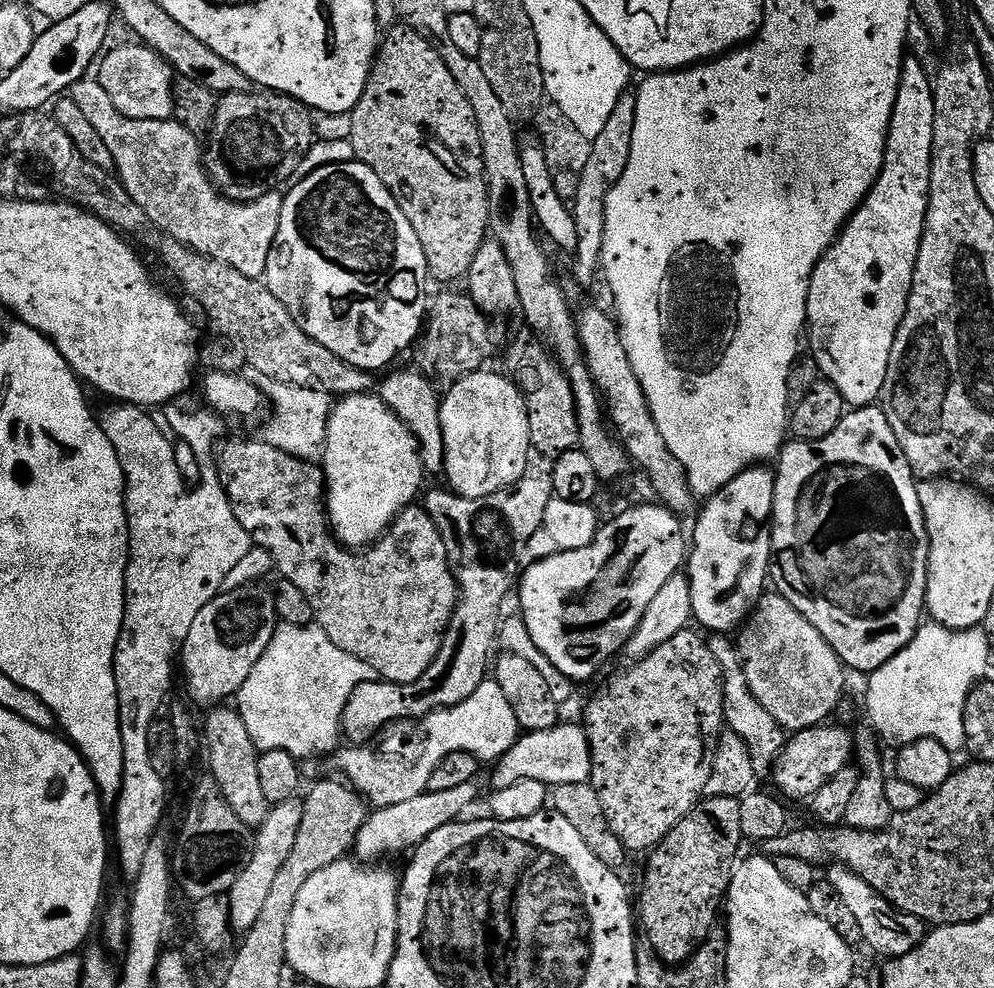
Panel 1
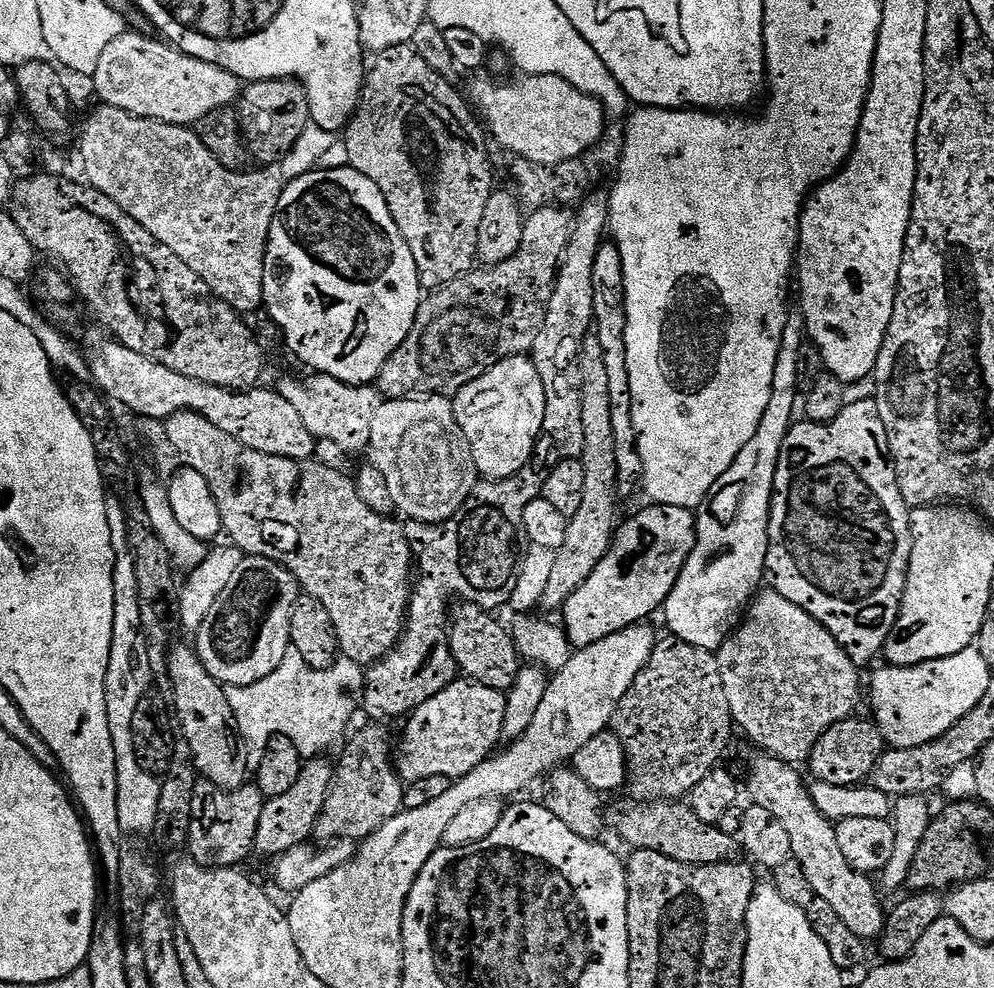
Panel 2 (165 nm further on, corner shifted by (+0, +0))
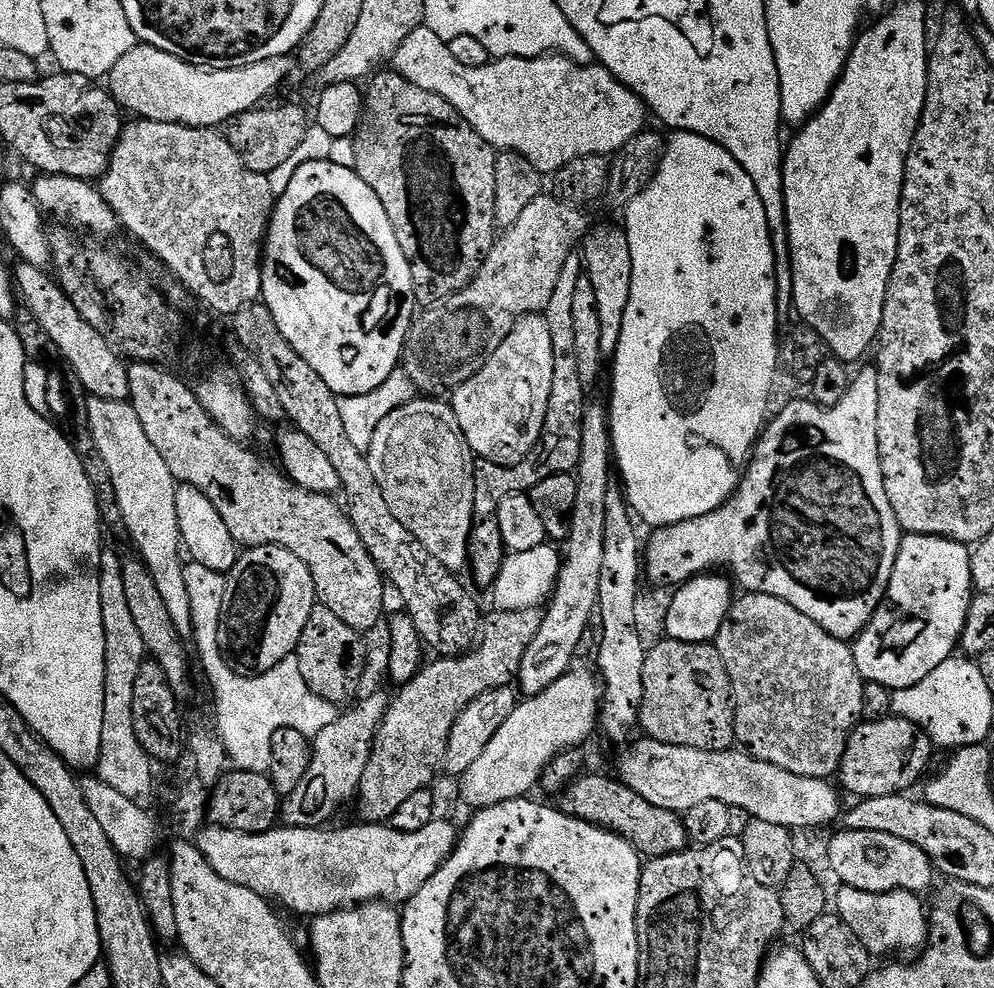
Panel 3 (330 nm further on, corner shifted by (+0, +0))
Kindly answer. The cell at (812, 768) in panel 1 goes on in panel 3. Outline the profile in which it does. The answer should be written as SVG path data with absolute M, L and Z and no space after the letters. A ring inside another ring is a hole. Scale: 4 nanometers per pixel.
M893 714L878 722L861 722L846 742L838 773L839 787L845 793L853 792L856 798L882 798L882 794L907 793L911 784L921 783L920 775L927 770L932 751L932 739L901 716Z

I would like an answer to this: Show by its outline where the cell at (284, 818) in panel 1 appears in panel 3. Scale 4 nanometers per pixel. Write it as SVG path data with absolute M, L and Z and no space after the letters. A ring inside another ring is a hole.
M372 692L369 696L363 696L347 710L341 711L337 720L312 740L310 770L306 770L302 782L298 782L297 788L282 800L282 820L287 827L318 828L327 825L327 820L351 796L353 799L359 793L362 774L366 774L366 762L370 762L376 731L380 729L390 703L389 693Z

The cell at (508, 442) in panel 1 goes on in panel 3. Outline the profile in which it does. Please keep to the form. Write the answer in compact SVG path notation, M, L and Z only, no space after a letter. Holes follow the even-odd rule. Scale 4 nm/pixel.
M543 315L523 316L510 330L506 342L494 350L490 362L451 393L450 405L472 451L481 461L511 466L522 462L532 453L544 429L546 410L550 402L550 390L554 386L554 342L550 338L550 326Z

